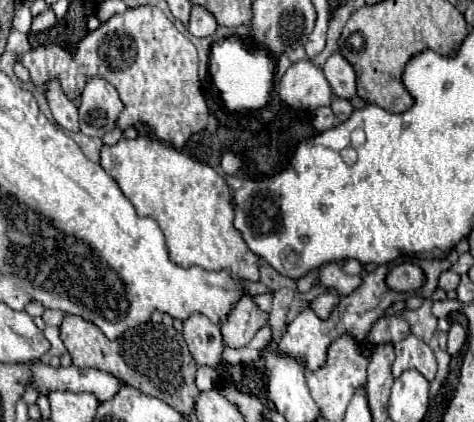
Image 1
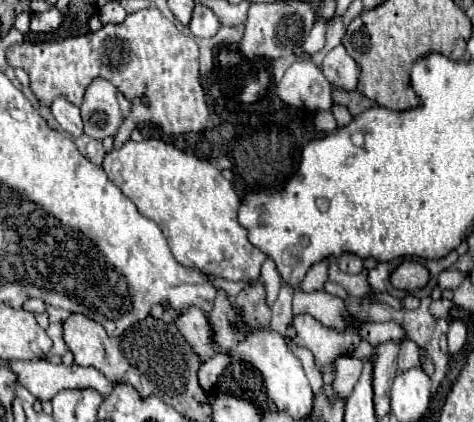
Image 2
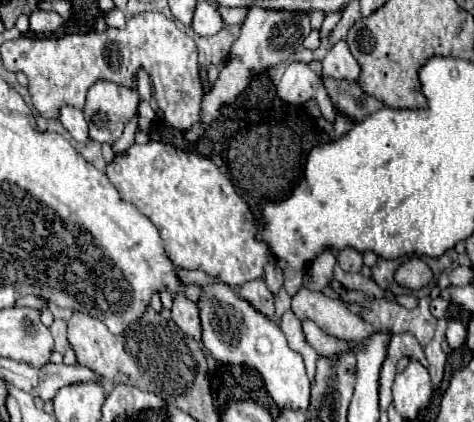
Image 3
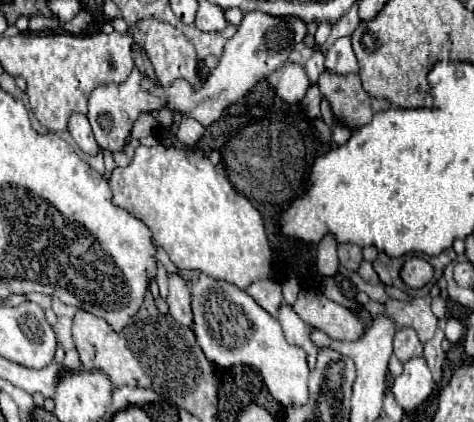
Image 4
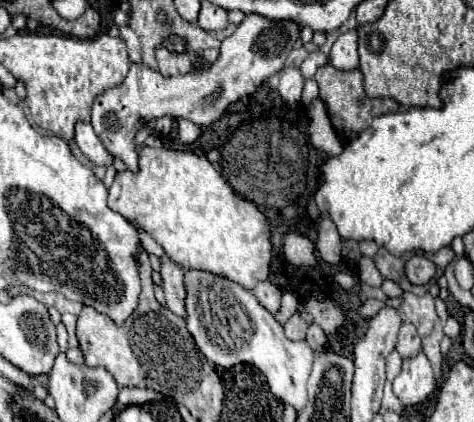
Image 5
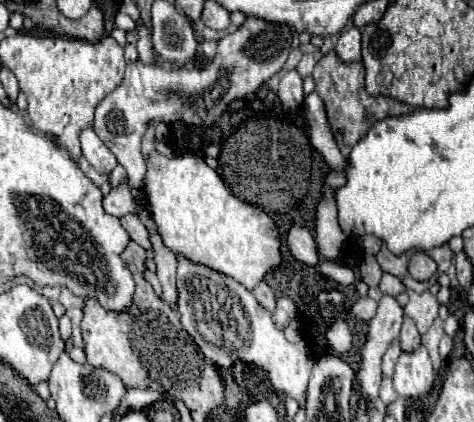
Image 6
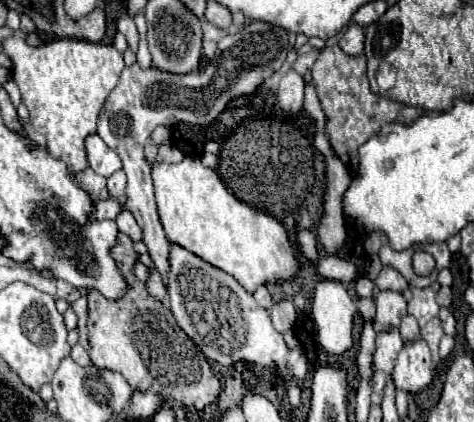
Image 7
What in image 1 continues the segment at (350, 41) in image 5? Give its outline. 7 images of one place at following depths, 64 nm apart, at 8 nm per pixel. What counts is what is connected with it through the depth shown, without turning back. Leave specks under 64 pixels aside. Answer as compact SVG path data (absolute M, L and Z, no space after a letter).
M334 52L326 64L322 66L326 80L332 86L332 92L338 98L346 98L350 100L352 96L356 96L356 72L352 68L352 64L342 56L342 52Z

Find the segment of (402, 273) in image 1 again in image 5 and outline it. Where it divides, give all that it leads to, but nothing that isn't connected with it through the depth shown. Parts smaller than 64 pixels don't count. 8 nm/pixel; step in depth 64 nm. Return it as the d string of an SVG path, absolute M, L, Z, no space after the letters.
M414 254L406 262L406 276L412 284L426 284L434 276L434 272L436 272L434 262L422 254Z

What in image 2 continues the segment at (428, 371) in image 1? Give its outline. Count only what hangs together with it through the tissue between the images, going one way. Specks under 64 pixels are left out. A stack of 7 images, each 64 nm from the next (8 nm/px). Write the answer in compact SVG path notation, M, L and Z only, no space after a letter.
M412 340L402 342L400 354L398 354L398 368L404 372L408 368L420 366L420 356L426 356L426 352L418 344L414 344Z

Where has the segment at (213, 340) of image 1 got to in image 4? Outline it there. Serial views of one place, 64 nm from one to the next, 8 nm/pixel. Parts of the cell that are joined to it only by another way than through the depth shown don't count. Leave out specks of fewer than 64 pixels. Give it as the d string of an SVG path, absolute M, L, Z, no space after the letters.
M168 274L168 308L174 320L180 320L180 324L192 326L192 308L190 308L190 290L182 276Z

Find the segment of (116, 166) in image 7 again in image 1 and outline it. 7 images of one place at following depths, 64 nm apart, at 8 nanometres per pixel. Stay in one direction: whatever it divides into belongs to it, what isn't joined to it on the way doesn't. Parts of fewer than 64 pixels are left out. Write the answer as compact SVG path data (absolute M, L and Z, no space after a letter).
M56 80L48 82L48 92L46 92L50 110L54 120L68 132L78 132L78 108L64 96L60 84Z

